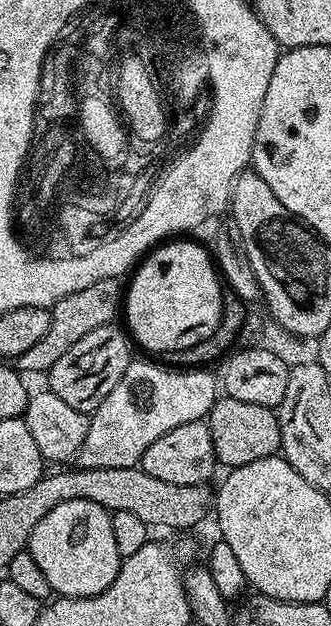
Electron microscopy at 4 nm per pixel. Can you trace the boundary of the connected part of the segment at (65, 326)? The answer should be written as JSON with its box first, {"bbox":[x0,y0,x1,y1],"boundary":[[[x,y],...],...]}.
{"bbox":[17,279,124,373],"boundary":[[[101,279],[96,281],[96,285],[88,285],[88,289],[80,289],[80,293],[72,293],[56,301],[53,307],[49,308],[48,331],[44,333],[44,337],[40,337],[40,341],[36,341],[36,345],[32,345],[32,349],[28,349],[28,353],[18,355],[17,370],[22,373],[49,372],[50,367],[56,365],[56,361],[60,361],[60,357],[64,357],[64,353],[68,353],[68,349],[76,345],[76,341],[80,341],[80,337],[92,333],[92,329],[100,329],[104,325],[114,323],[117,315],[119,318],[120,308],[124,303],[124,287],[120,284],[118,279]]]}

